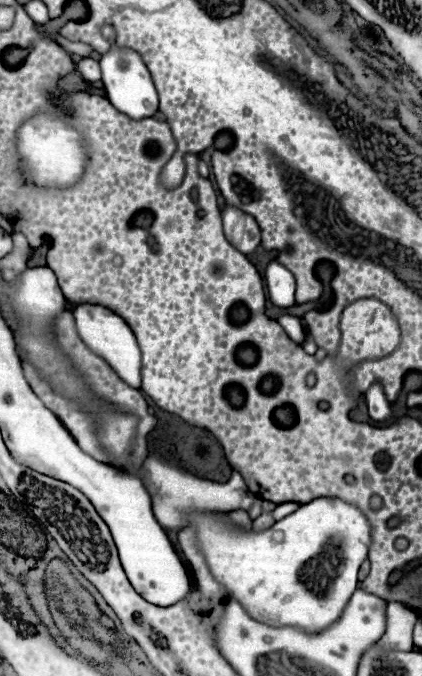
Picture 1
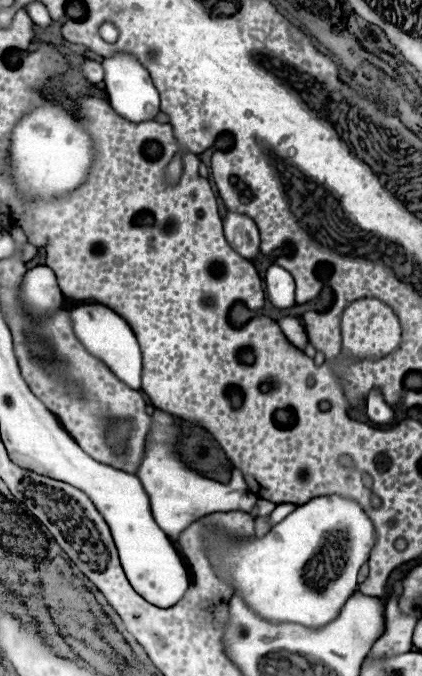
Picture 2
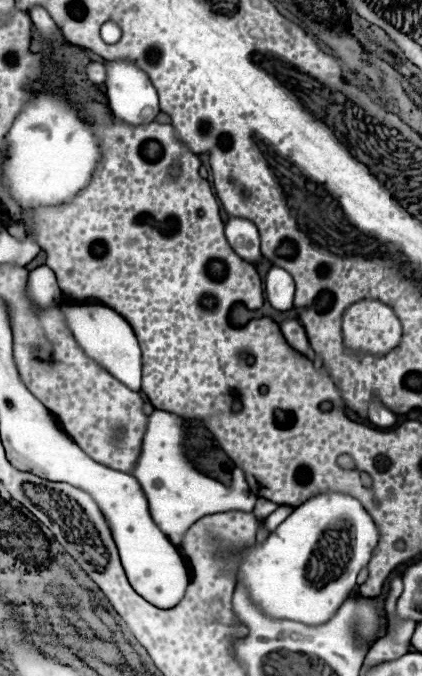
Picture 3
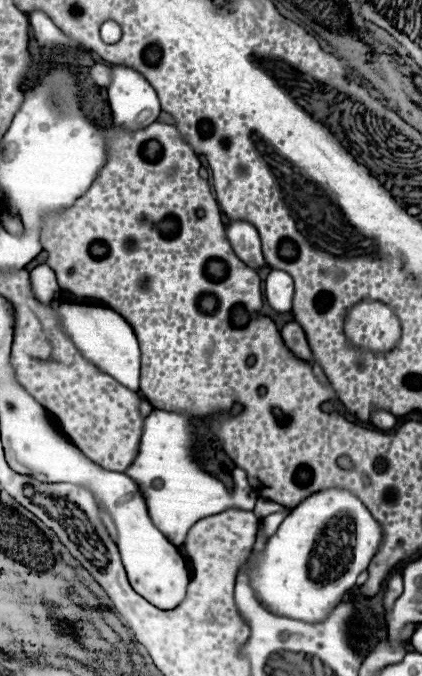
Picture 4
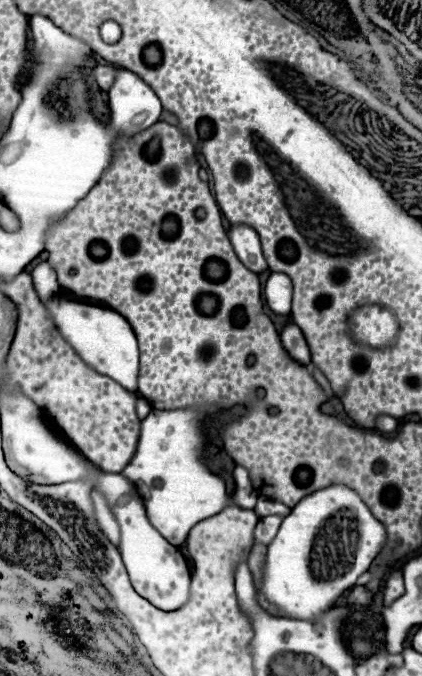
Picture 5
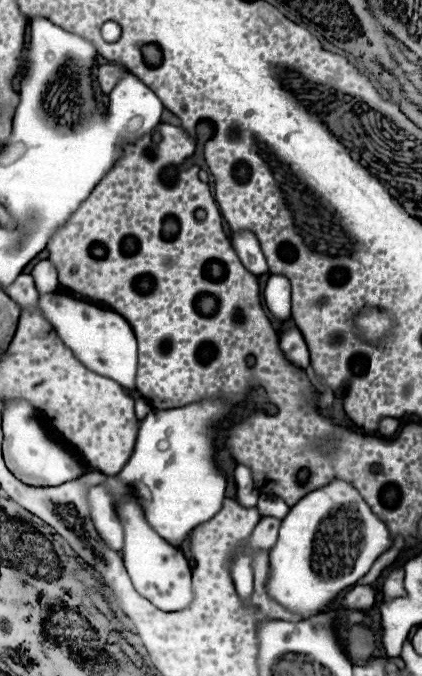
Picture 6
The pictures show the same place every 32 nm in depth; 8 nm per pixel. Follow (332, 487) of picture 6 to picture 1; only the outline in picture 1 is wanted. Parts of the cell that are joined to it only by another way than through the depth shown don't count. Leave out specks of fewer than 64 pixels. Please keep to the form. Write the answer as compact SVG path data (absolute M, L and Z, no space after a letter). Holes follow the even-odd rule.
M336 496L314 498L260 534L232 528L218 514L222 512L192 514L188 526L196 526L200 552L214 578L226 584L230 596L240 600L256 620L270 626L294 624L308 632L338 620L358 588L358 568L372 544L370 522L358 506ZM276 530L284 534L282 542L272 540Z

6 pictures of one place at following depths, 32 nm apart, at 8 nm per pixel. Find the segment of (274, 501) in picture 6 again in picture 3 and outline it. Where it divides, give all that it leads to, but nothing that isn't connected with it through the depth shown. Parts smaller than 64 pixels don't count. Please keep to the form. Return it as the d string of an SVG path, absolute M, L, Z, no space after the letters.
M258 498L256 508L254 508L254 514L256 514L258 518L266 518L268 514L272 514L272 512L278 510L278 508L280 508L278 504L274 504L274 502L270 502L270 500L262 500L262 498Z

